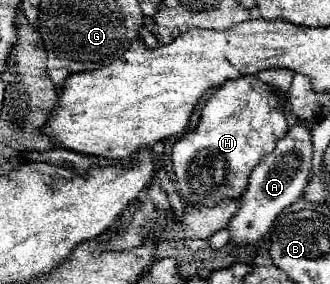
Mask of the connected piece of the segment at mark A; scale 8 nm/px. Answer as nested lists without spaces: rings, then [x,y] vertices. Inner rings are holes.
[[[303,126],[289,128],[285,138],[277,142],[271,156],[265,156],[249,176],[249,186],[239,198],[239,210],[229,220],[229,226],[227,226],[233,244],[237,246],[255,244],[257,240],[261,240],[271,228],[273,220],[303,194],[307,186],[309,168],[311,168],[311,154],[313,154],[313,148],[311,148],[309,128],[303,128]]]

